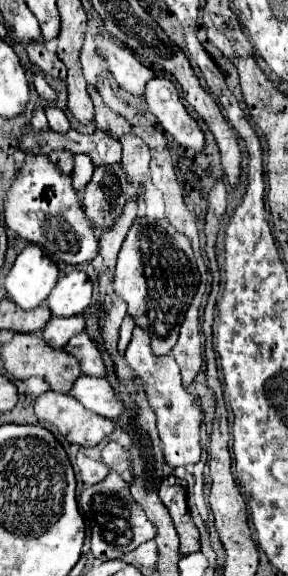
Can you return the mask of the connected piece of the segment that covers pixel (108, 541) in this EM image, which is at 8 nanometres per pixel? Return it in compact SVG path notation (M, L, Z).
M115 471L109 473L101 483L85 489L79 499L85 525L91 531L91 551L97 559L119 559L121 555L137 549L141 543L155 537L155 525L145 517L141 505L137 505L129 493L129 483Z

